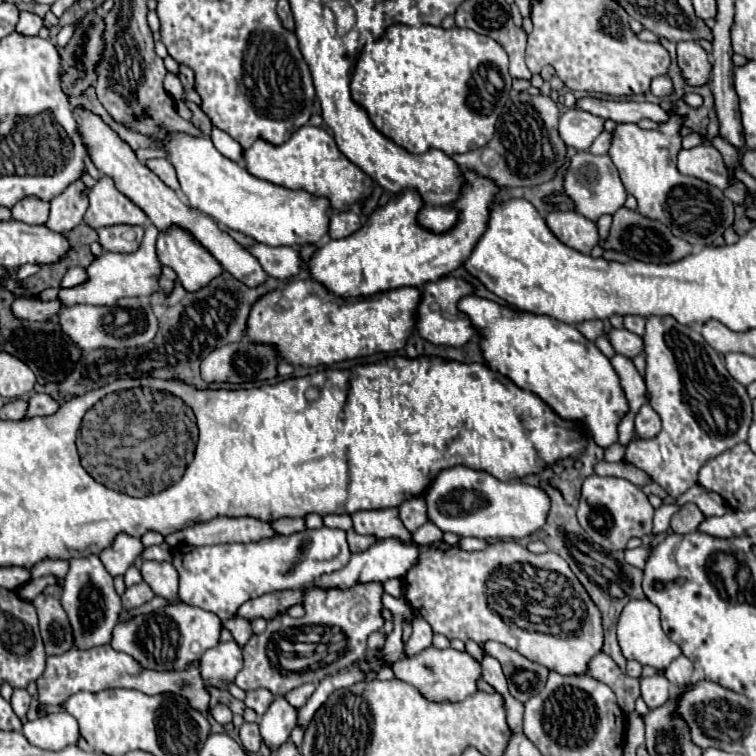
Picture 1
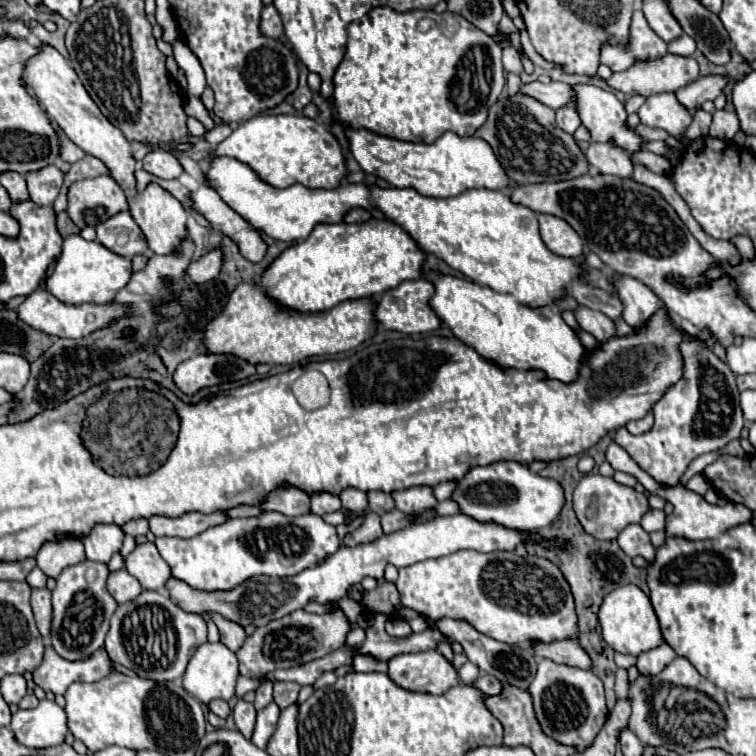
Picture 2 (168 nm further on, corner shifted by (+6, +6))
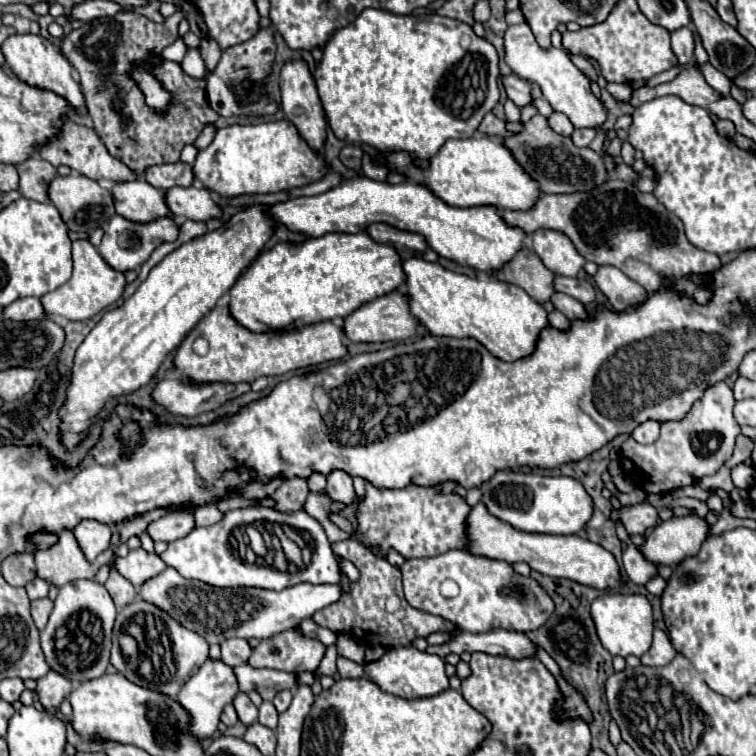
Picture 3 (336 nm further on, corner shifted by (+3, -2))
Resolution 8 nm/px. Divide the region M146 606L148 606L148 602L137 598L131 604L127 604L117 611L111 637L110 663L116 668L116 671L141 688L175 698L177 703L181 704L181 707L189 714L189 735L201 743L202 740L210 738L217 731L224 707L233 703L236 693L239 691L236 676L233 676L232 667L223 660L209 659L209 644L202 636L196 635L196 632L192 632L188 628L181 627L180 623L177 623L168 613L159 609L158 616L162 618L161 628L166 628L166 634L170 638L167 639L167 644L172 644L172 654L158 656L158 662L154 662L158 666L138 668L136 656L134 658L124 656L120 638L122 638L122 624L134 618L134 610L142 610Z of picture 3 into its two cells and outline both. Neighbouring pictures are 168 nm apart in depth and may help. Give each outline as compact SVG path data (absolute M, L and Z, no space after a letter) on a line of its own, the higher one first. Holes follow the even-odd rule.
M135 599L131 604L127 604L122 609L117 611L117 618L113 626L113 635L111 637L111 658L110 663L115 670L120 672L125 678L130 680L136 685L141 686L141 688L146 688L159 694L164 694L165 696L170 696L170 698L177 697L177 693L190 677L194 676L198 669L206 660L209 660L209 644L202 638L202 636L196 635L196 632L188 630L188 628L181 627L180 623L177 623L168 613L160 611L158 609L158 616L162 618L161 628L166 628L166 634L168 634L167 644L172 644L172 654L162 654L158 656L158 666L150 666L150 668L138 668L136 666L136 656L124 656L122 652L122 646L120 646L120 638L122 638L122 624L132 620L134 618L134 610L142 610L146 608L148 602L142 599Z
M221 659L206 660L175 697L177 703L181 704L181 707L189 714L189 735L200 743L205 738L210 738L217 731L224 707L233 703L238 691L239 686L236 676L233 676L232 667Z

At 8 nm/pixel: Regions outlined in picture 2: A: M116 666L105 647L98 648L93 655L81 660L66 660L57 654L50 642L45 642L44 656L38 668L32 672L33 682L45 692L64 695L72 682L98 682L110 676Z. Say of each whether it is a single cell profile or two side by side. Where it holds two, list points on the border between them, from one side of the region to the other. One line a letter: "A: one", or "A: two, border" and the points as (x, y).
A: one

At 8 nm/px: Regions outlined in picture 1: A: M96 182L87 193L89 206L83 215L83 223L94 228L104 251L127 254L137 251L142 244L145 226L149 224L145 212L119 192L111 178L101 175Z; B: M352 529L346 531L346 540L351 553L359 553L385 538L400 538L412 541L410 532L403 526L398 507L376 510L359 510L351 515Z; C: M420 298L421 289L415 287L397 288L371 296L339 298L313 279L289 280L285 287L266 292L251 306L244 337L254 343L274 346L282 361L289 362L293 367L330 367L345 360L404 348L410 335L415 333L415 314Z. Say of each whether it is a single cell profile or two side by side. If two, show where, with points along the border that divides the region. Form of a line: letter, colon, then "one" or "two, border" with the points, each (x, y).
A: two, border (144, 226), (121, 223), (103, 226), (96, 231)
B: two, border (352, 529), (358, 533), (371, 534), (377, 540)
C: one

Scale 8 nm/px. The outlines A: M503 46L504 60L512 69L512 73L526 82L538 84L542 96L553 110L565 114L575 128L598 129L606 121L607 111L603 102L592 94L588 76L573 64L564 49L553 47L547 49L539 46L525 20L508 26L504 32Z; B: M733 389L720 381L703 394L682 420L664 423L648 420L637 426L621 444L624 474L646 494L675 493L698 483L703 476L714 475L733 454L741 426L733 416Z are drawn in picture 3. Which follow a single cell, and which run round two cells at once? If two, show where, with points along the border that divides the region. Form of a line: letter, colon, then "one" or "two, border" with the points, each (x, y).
A: one
B: two, border (661, 423), (660, 433), (651, 443), (639, 443), (631, 437)

